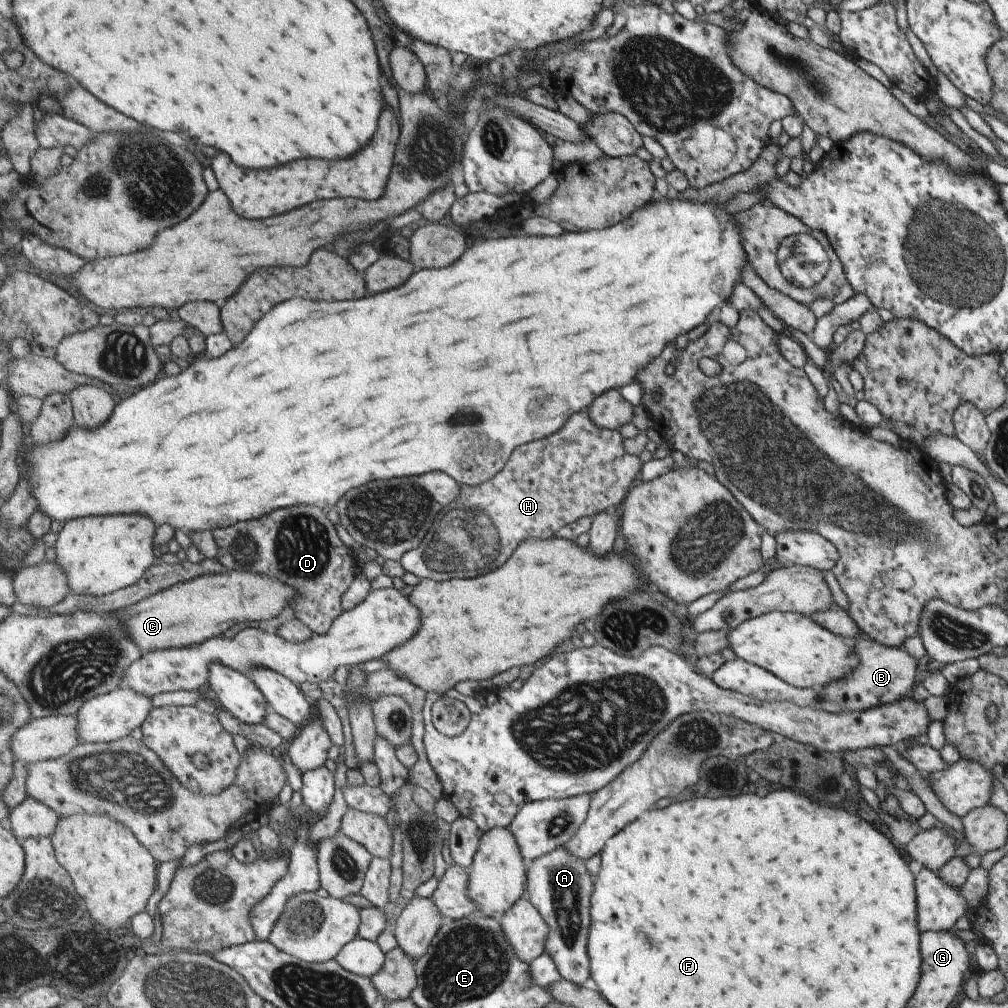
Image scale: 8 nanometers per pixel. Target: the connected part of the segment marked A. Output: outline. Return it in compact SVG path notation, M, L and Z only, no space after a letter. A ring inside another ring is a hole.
M565 846L537 860L527 867L526 897L549 924L549 938L545 952L555 960L562 978L580 986L591 984L588 954L589 926L591 926L591 896L595 877L589 874L586 860L573 856Z

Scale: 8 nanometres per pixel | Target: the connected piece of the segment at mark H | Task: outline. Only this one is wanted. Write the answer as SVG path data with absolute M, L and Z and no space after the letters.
M587 412L573 414L569 424L565 424L557 434L517 448L504 471L493 480L477 486L462 486L461 496L445 508L419 548L409 550L401 558L401 566L421 581L473 579L504 567L525 540L547 540L555 537L565 526L572 527L579 520L595 518L619 506L628 496L629 484L639 468L639 460L635 455L629 456L623 442L619 430L599 428Z

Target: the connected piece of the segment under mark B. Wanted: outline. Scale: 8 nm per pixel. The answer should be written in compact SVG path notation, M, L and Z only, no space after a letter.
M869 639L855 640L853 652L859 664L843 678L831 680L819 688L819 710L829 714L863 712L875 706L891 704L910 694L917 682L916 659L907 655L904 648L887 648Z

